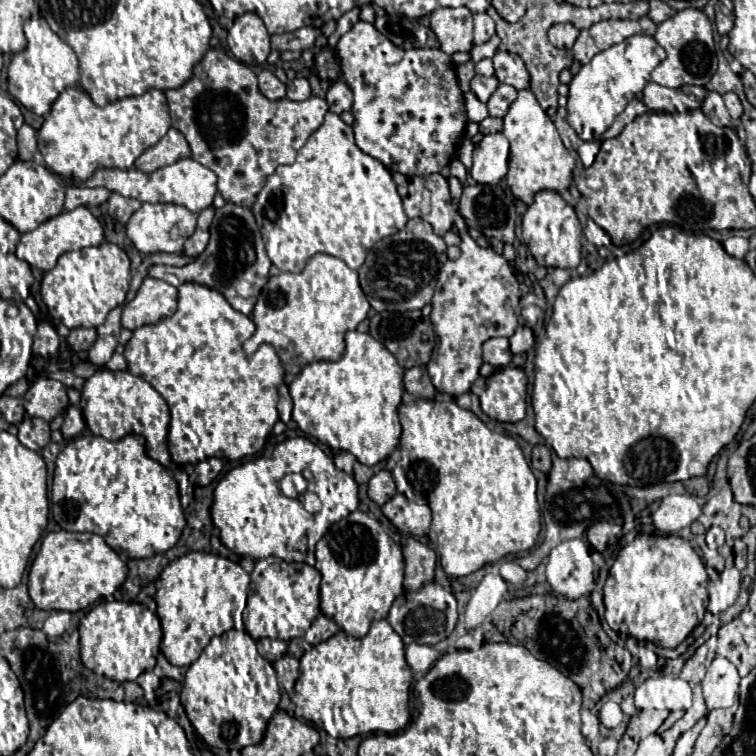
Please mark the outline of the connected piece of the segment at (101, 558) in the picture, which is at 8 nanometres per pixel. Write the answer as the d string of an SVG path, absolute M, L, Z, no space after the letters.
M50 532L42 540L30 576L28 592L40 610L78 612L94 602L112 596L126 580L126 562L104 542L102 536L90 532Z

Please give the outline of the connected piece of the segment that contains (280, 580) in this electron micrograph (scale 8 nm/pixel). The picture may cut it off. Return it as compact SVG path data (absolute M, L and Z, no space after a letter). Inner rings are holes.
M268 556L254 564L250 578L252 582L248 586L248 594L234 596L234 604L236 604L236 610L232 612L234 628L230 630L246 628L254 640L280 638L288 642L292 638L304 636L312 620L316 620L316 616L320 614L320 580L322 580L320 572L304 562L284 562L276 556Z

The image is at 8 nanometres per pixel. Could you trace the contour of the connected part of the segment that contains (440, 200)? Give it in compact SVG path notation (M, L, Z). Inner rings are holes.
M436 172L432 176L404 176L392 174L398 194L404 202L408 218L422 218L438 236L444 236L452 228L452 204L446 178Z

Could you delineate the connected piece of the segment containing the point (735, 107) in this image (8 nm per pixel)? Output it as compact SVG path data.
M728 92L728 94L724 94L724 102L726 102L726 108L728 108L730 116L732 116L734 120L738 120L738 118L742 116L742 104L740 104L738 96L732 94L732 92Z

